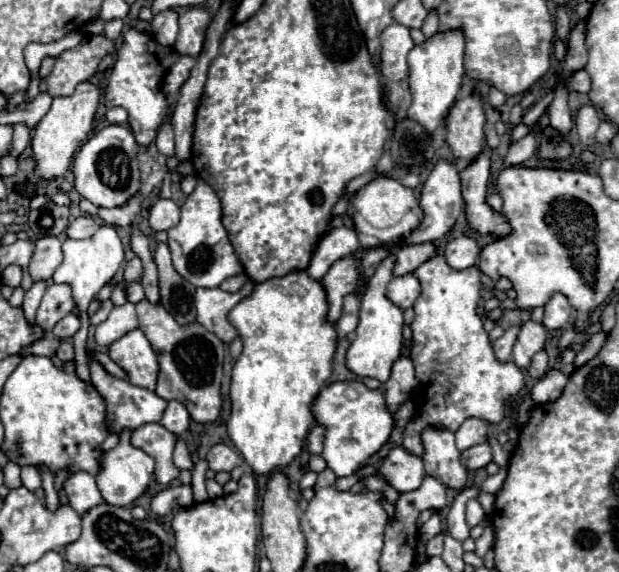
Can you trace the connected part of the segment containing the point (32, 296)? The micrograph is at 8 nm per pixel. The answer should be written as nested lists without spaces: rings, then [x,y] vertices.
[[[38,281],[38,283],[34,283],[34,285],[30,287],[30,291],[26,291],[22,311],[24,311],[24,315],[26,315],[26,319],[28,319],[30,325],[36,325],[36,323],[34,323],[34,321],[36,321],[36,309],[38,309],[38,305],[40,305],[40,301],[42,301],[42,295],[44,295],[46,287],[48,287],[48,285],[46,285],[44,281]]]

